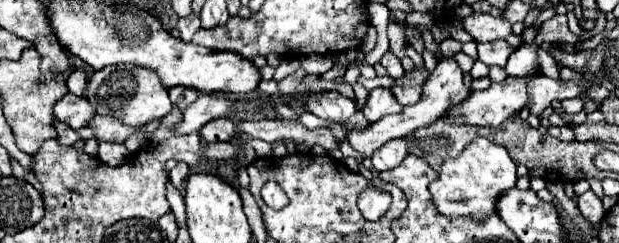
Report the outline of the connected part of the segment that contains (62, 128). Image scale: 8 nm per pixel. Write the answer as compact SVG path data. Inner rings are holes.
M55 120L55 130L57 130L57 142L59 144L73 144L75 140L79 140L77 132L59 120Z

